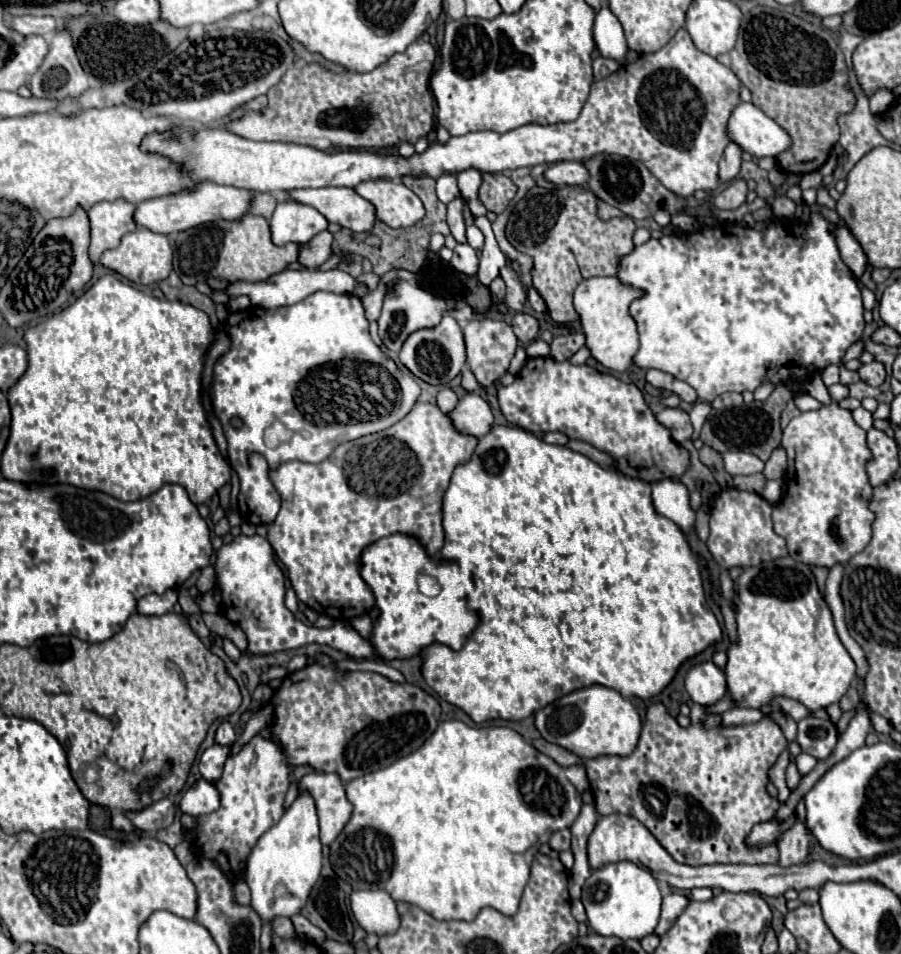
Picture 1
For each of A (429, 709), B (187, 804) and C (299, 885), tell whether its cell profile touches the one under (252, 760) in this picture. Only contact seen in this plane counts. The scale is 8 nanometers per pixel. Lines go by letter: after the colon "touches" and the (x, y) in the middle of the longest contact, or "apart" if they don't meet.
A: touches (283, 752)
B: touches (220, 801)
C: touches (258, 839)

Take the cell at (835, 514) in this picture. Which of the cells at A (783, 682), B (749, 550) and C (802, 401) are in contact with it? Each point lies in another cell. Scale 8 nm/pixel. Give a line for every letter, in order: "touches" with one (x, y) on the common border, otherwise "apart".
A: touches (799, 561)
B: touches (776, 532)
C: touches (810, 410)

